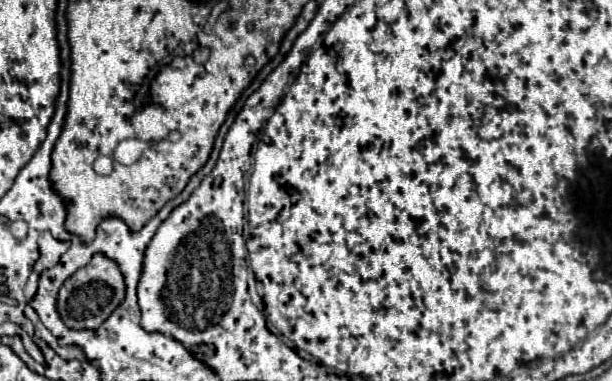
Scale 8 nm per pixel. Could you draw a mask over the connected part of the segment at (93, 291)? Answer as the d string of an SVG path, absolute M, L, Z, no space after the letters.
M95 254L87 266L79 268L71 278L65 280L57 296L57 310L67 328L73 330L99 328L107 320L107 316L123 302L123 298L125 282L117 264L103 254Z

